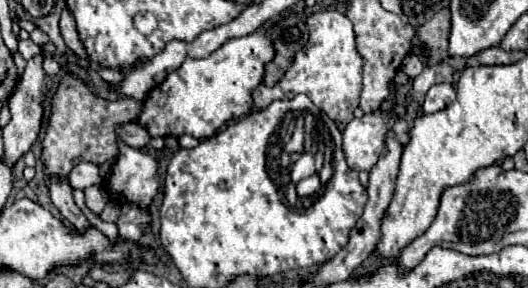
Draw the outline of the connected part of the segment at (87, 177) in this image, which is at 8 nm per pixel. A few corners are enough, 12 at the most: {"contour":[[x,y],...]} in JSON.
{"contour":[[81,162],[67,174],[71,188],[101,184],[99,168]]}

